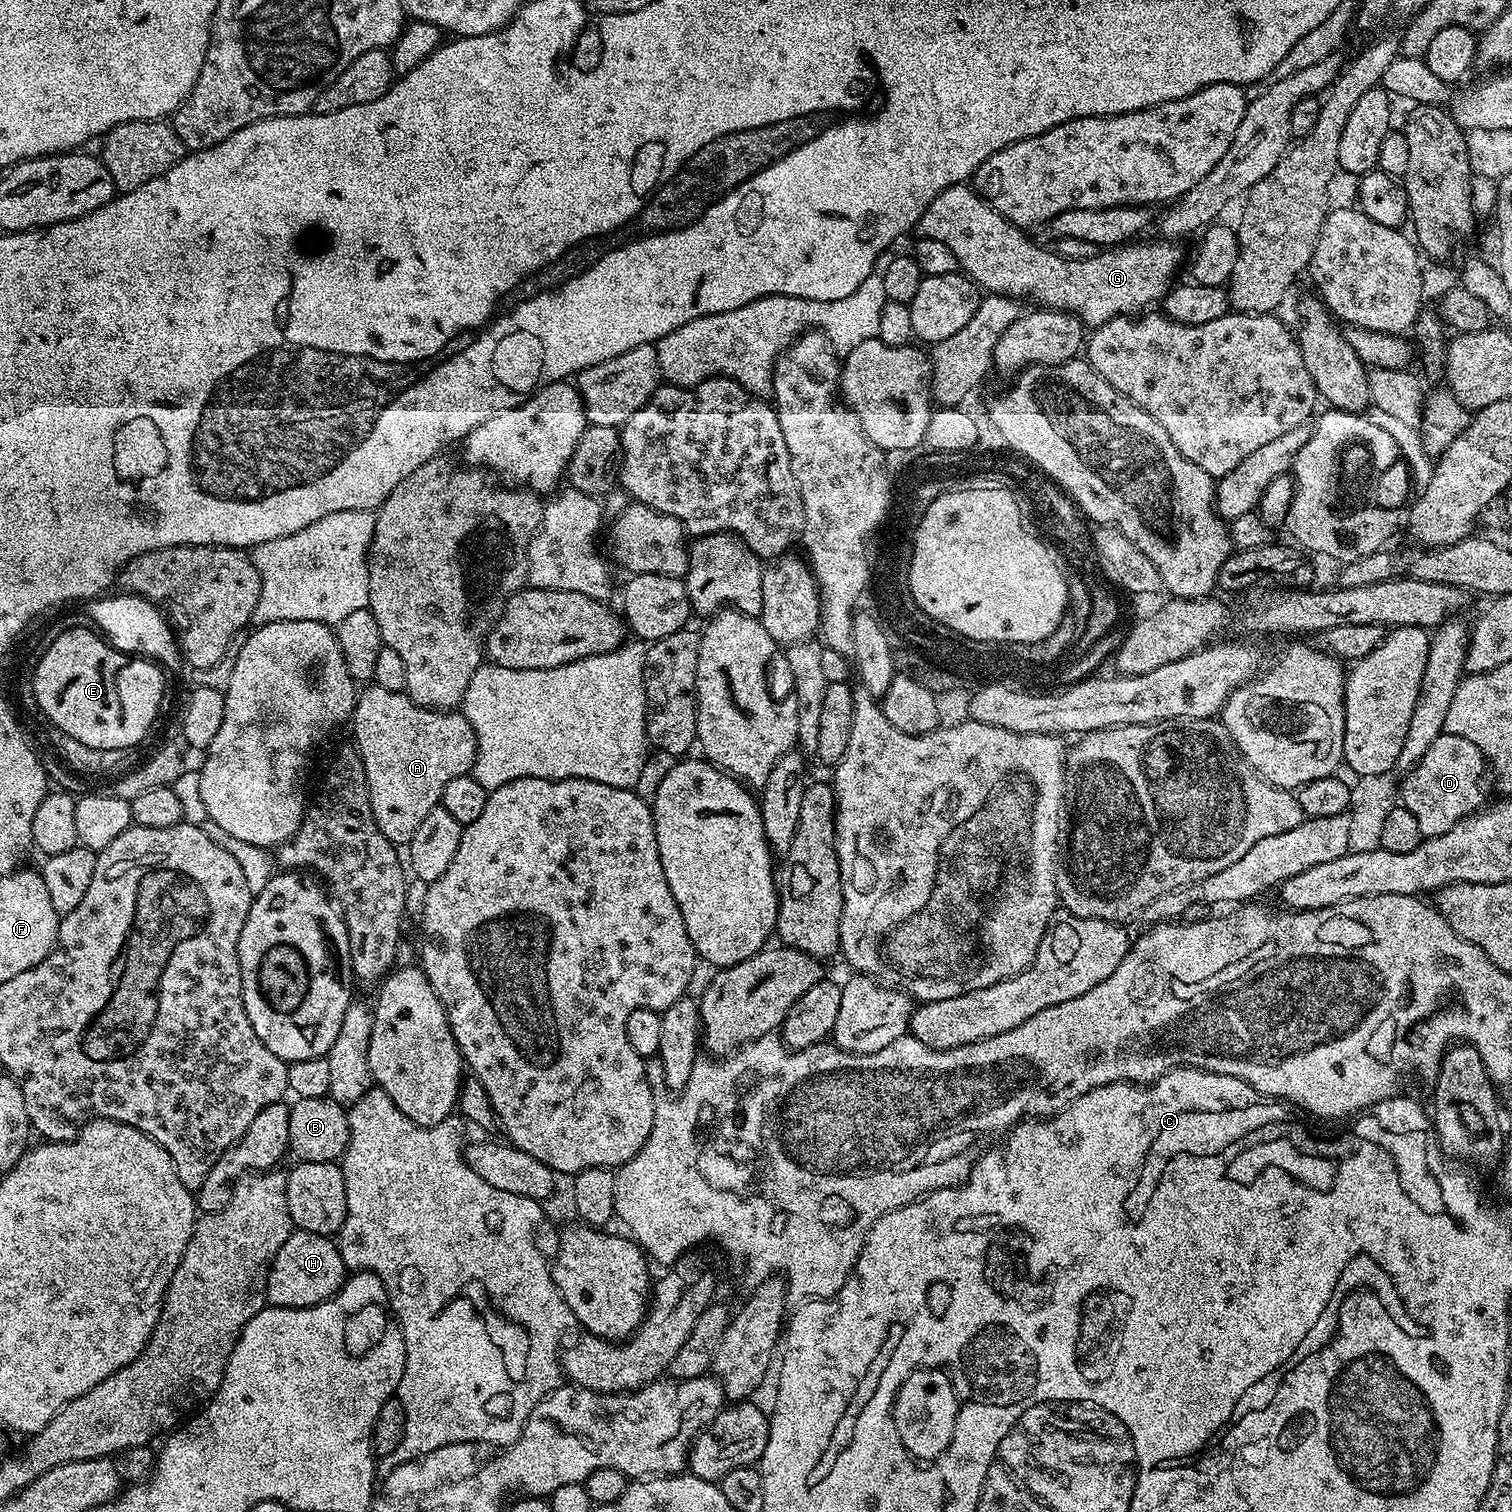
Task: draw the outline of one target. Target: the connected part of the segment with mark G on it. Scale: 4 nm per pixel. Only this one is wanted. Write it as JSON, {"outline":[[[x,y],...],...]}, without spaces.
{"outline":[[[967,183],[955,184],[942,190],[942,194],[938,194],[938,198],[934,198],[930,206],[926,206],[918,225],[918,232],[920,236],[935,238],[937,242],[946,242],[946,247],[954,253],[959,271],[985,293],[993,296],[1010,296],[1020,302],[1033,300],[1036,303],[1033,305],[1041,309],[1068,312],[1072,316],[1077,316],[1092,330],[1119,316],[1139,313],[1155,305],[1152,304],[1155,300],[1156,303],[1163,301],[1169,288],[1173,287],[1177,279],[1176,271],[1184,260],[1181,245],[1163,238],[1155,238],[1156,240],[1150,241],[1149,244],[1129,242],[1111,250],[1101,251],[1094,258],[1067,260],[1051,247],[1037,244],[1025,229],[1002,218],[1002,214],[991,208],[978,195],[975,187]]]}

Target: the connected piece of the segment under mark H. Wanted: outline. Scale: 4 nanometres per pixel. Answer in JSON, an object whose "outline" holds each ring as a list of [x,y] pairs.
{"outline":[[[293,1230],[268,1271],[266,1300],[274,1308],[309,1308],[332,1299],[345,1279],[340,1245],[332,1236]]]}

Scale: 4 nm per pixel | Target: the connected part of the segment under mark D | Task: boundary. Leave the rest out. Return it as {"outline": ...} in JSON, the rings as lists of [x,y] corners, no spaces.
{"outline":[[[1446,731],[1438,738],[1434,738],[1430,750],[1426,750],[1426,754],[1422,754],[1422,758],[1408,771],[1403,780],[1404,789],[1401,787],[1398,792],[1402,807],[1410,810],[1410,814],[1414,814],[1414,818],[1418,818],[1418,826],[1426,838],[1446,834],[1465,816],[1472,816],[1479,812],[1481,808],[1485,807],[1486,801],[1489,799],[1487,796],[1488,782],[1490,784],[1490,767],[1482,750],[1478,750],[1469,739],[1455,736]]]}

